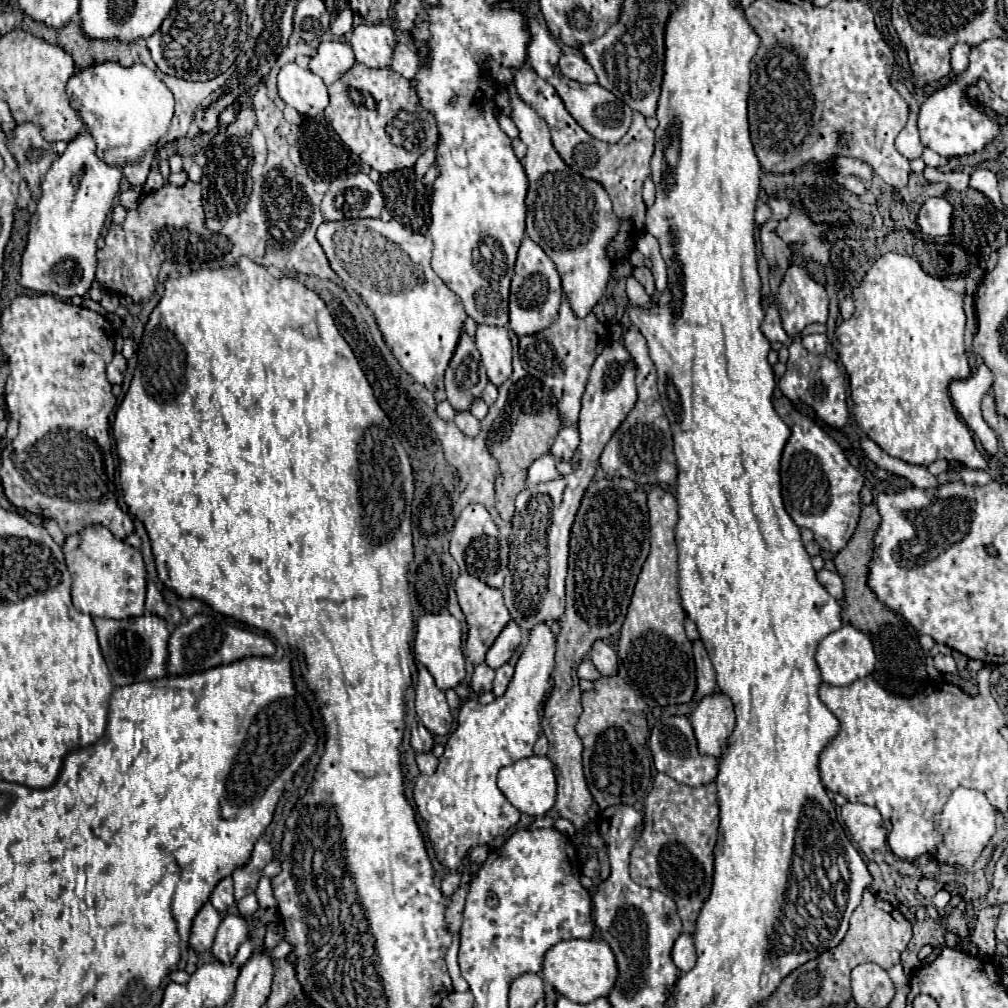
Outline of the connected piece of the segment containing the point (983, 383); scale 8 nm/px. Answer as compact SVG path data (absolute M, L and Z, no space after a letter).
M981 365L969 379L953 381L949 385L949 391L951 391L951 401L953 401L959 417L979 437L987 453L995 456L998 452L997 435L983 421L983 415L981 415L981 399L989 393L991 383L993 383L991 371L985 365Z

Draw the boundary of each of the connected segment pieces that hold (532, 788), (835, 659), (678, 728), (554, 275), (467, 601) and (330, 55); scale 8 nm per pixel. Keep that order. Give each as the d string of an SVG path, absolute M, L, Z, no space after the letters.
M527 757L527 759L519 759L507 767L503 767L499 771L497 777L497 785L501 789L501 793L507 797L507 801L511 805L515 805L521 813L533 815L533 817L543 817L553 805L555 805L555 773L553 773L553 765L547 757Z
M845 623L841 629L827 635L817 647L817 663L823 673L823 681L835 687L847 687L853 681L867 677L875 667L875 653L869 637L859 629Z
M673 715L673 717L657 721L651 729L649 749L653 753L653 763L655 763L657 771L669 775L677 783L683 783L689 787L699 787L699 785L713 783L717 777L717 757L699 753L693 727L691 727L689 719L683 715Z
M525 237L519 247L519 253L517 253L515 275L511 281L509 329L517 337L533 335L533 333L547 329L559 311L561 299L563 299L563 289L561 289L561 279L555 269L555 263L545 255L545 251L535 241Z
M467 573L459 575L459 579L455 581L455 593L461 605L461 611L465 613L467 619L467 643L465 643L465 657L473 663L479 665L485 661L485 653L487 649L493 645L495 637L503 631L503 625L507 625L507 621L511 619L505 603L503 603L503 593L499 589L491 589L489 585L483 585L477 577L471 577Z
M321 41L317 53L309 59L309 69L319 75L325 85L335 83L351 65L355 65L355 55L345 41Z

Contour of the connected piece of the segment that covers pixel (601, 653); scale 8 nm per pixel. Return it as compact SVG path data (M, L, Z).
M597 639L597 641L593 643L593 649L591 649L589 657L591 657L593 665L597 667L597 671L599 671L601 675L613 675L613 673L617 673L617 653L615 653L615 649L613 649L611 645L607 645L605 641Z

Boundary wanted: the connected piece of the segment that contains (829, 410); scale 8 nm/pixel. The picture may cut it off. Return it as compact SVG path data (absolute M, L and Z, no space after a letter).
M791 344L788 351L787 373L779 381L779 389L783 391L783 395L789 397L791 401L803 401L811 405L821 421L825 421L835 429L841 429L849 419L849 411L845 403L845 397L847 397L845 381L835 361L827 359L825 355L811 355L805 351L803 345Z

